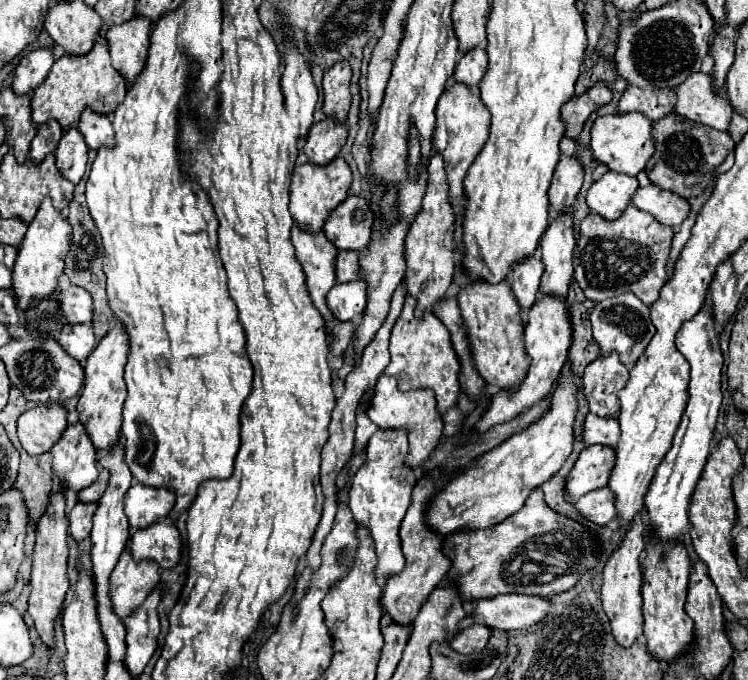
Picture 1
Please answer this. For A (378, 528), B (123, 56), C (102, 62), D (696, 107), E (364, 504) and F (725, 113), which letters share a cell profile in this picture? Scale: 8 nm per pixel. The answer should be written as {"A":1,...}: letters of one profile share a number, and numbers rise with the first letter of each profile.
{"A":1,"B":2,"C":3,"D":4,"E":1,"F":4}

